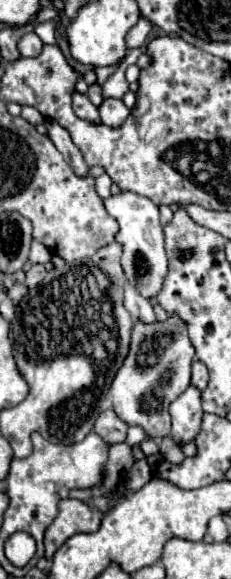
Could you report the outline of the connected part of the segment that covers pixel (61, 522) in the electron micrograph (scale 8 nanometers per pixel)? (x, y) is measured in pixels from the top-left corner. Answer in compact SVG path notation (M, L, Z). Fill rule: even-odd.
M62 499L58 503L58 517L44 534L46 559L52 559L62 543L74 533L92 533L98 531L102 517L106 513L94 505L88 505L78 499Z

